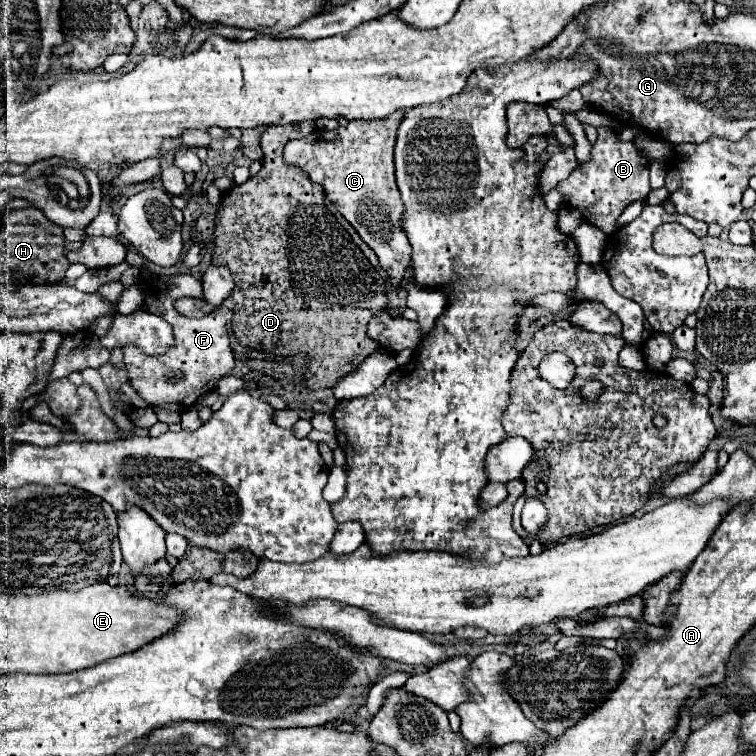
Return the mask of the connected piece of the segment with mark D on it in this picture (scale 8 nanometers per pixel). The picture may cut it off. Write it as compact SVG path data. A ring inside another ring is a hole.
M314 121L268 125L260 137L264 153L262 169L242 185L234 185L222 195L214 237L206 241L214 265L228 265L234 277L234 291L222 307L230 307L232 329L242 345L268 351L278 357L306 353L310 389L332 387L340 377L354 371L368 355L378 351L378 343L368 337L366 327L376 313L388 309L388 273L380 267L378 257L364 245L362 237L348 221L338 221L324 207L324 189L310 181L298 167L284 163L282 151L290 139L300 139L314 131ZM298 205L318 205L318 209L298 209Z

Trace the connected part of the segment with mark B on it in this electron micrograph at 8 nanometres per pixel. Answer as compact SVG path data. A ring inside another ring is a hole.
M598 127L598 139L592 145L590 159L586 163L578 163L570 177L556 185L556 191L564 195L572 209L576 207L582 213L586 223L592 223L610 235L616 219L632 201L646 201L646 195L650 193L648 161L638 153L634 143L620 141L614 129Z

